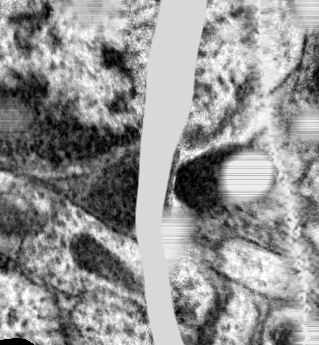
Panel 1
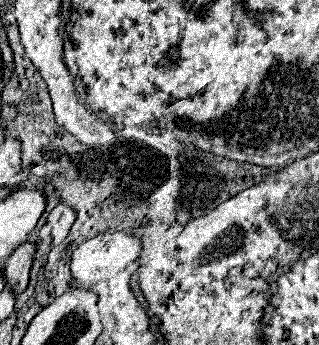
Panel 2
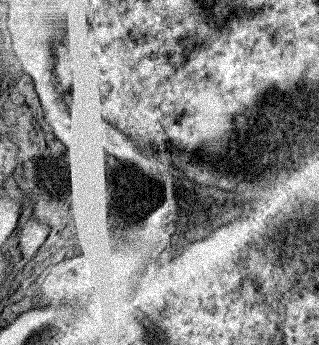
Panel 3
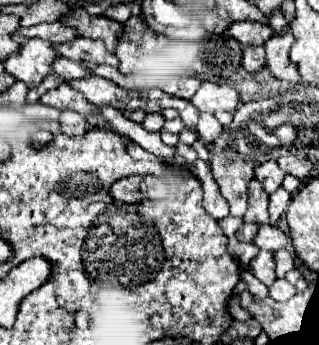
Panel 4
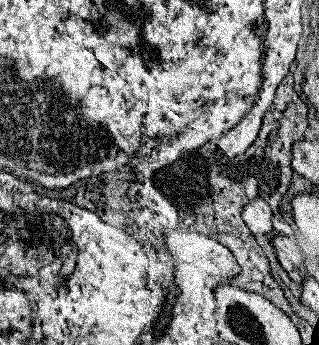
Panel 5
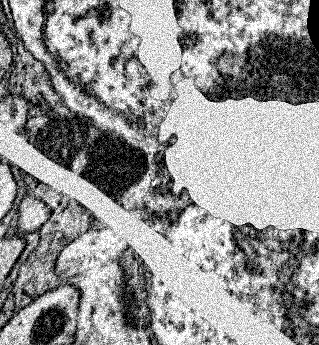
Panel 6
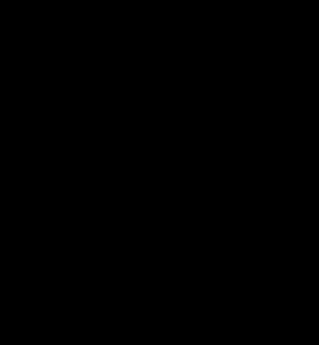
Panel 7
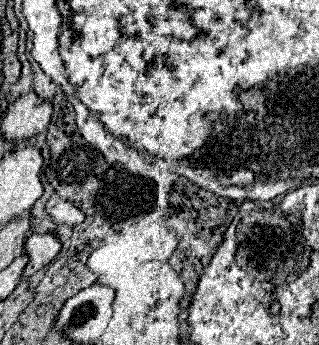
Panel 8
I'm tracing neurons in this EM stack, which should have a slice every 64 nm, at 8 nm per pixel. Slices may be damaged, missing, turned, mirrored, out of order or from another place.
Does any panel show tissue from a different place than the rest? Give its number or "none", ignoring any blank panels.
4

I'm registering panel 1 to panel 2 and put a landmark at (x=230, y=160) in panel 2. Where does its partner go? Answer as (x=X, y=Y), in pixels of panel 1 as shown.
(x=90, y=175)

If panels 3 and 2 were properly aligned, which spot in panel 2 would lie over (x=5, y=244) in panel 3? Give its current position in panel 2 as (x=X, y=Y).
(x=35, y=224)

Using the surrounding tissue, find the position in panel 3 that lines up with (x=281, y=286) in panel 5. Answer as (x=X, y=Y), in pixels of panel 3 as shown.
(x=7, y=301)

